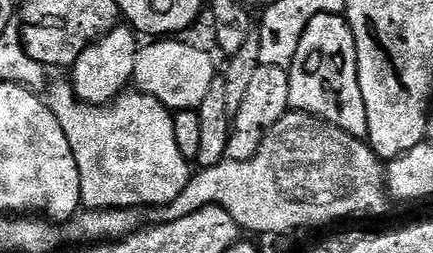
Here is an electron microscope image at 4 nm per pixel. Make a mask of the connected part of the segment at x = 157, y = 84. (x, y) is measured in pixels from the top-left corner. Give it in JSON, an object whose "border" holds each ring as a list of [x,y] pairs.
{"border":[[[152,40],[149,46],[145,45],[139,56],[136,57],[136,72],[134,82],[143,93],[150,94],[159,99],[164,106],[173,112],[181,110],[196,110],[208,98],[212,85],[218,82],[218,66],[216,62],[204,50],[191,46],[188,42],[172,42],[176,40]]]}

